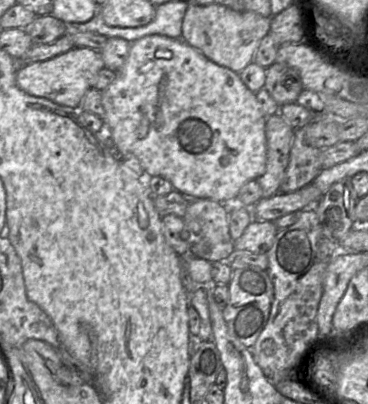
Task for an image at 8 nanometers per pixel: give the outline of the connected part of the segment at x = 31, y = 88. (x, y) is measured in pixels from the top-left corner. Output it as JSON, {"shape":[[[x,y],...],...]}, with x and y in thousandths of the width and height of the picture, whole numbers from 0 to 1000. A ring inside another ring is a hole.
{"shape":[[[201,116],[139,146],[49,166],[43,208],[84,238],[125,243],[177,265],[217,267],[234,228],[253,218],[258,191],[283,166],[269,126],[242,116]]]}

